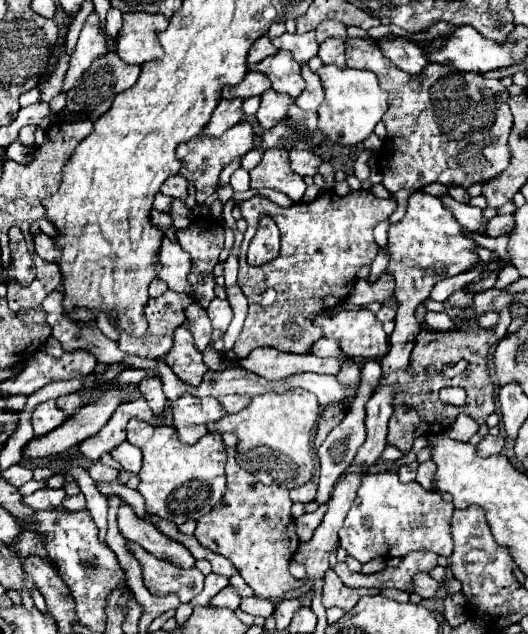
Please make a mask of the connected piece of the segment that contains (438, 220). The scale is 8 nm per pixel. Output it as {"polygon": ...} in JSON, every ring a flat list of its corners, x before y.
{"polygon":[[415,191,409,197,405,217,389,227,389,241,385,251,389,253,391,261,387,265,387,275,395,279,395,297,399,301,399,309,395,317,395,331,389,337,389,353,381,359,385,375,409,367,409,355,413,351,415,337,421,331,415,319,415,307,429,297,433,285,441,279,469,271,479,261,477,253,473,251,475,243,463,237,459,229,461,225,455,221,451,211,443,207,443,201,423,191]]}

